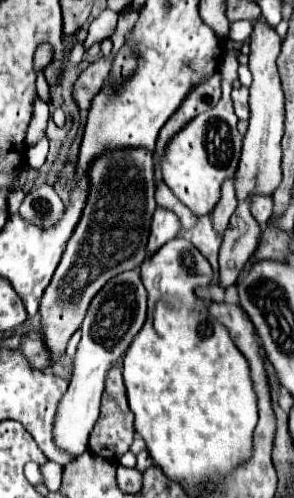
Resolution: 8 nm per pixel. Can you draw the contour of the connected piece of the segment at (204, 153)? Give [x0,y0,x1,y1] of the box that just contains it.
[161,77,243,217]

